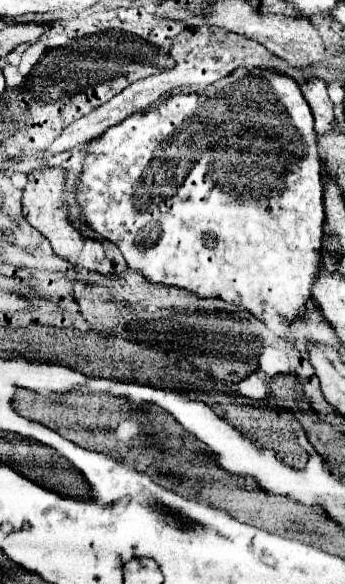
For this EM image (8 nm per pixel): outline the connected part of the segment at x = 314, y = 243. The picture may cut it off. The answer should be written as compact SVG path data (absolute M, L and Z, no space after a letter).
M239 68L227 78L211 84L205 92L189 92L167 98L163 104L147 110L141 116L131 116L117 126L111 126L101 138L89 146L89 156L83 162L79 178L79 202L83 208L83 220L103 238L115 242L123 252L127 264L133 270L141 270L149 282L187 288L203 298L217 296L231 304L249 310L253 316L269 324L269 328L287 338L285 322L303 314L311 298L313 278L321 264L321 236L323 236L323 182L321 182L321 160L317 154L317 136L313 130L313 114L305 102L299 84L275 70L259 70L257 76L245 76Z

